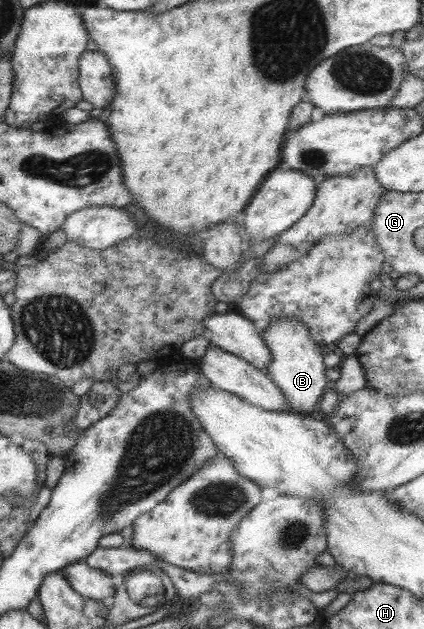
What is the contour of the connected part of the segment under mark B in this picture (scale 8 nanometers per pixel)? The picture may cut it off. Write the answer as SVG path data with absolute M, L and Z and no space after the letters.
M296 317L275 318L261 332L263 341L271 353L271 361L267 364L265 371L268 372L273 383L279 386L281 393L285 394L290 411L311 415L318 409L327 389L332 386L325 377L323 347L309 336L309 328Z

